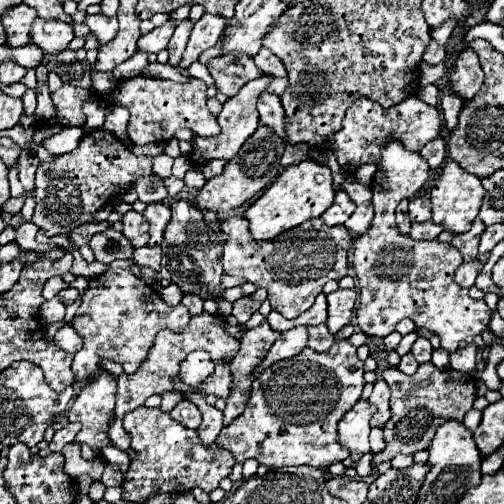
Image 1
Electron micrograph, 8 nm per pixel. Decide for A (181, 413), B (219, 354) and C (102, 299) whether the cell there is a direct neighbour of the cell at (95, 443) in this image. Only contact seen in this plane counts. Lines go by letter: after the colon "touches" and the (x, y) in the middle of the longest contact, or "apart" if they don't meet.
A: apart
B: touches (115, 397)
C: touches (95, 377)

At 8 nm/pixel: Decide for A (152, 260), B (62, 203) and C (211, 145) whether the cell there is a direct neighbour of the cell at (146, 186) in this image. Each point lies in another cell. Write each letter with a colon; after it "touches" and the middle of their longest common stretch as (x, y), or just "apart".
A: apart
B: touches (139, 178)
C: apart

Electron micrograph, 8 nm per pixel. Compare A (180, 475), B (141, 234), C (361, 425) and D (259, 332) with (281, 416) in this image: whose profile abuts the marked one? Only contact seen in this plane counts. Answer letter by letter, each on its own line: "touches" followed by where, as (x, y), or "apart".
A: touches (227, 451)
B: apart
C: touches (337, 430)
D: touches (244, 407)

